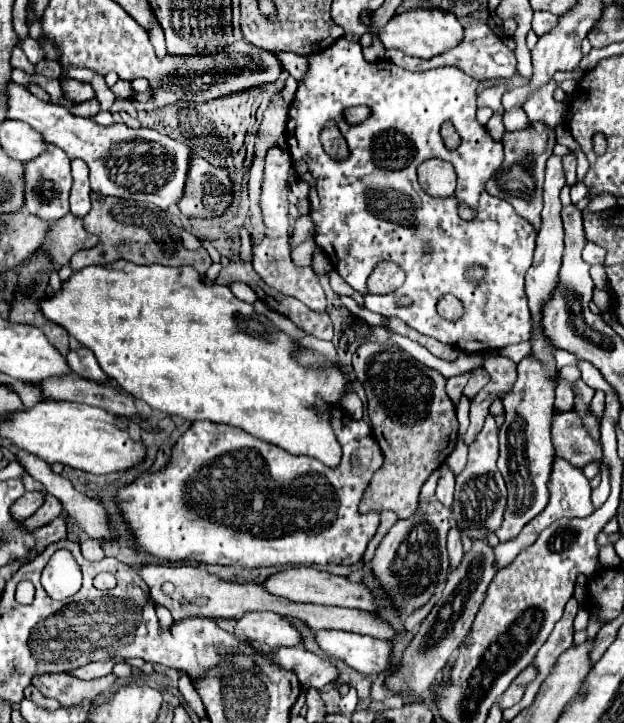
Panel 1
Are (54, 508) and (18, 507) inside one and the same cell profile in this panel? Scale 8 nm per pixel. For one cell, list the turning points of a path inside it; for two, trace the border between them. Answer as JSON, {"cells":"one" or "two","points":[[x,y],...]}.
{"cells":"two","points":[[23,523],[40,509],[40,506],[44,504],[45,497]]}

